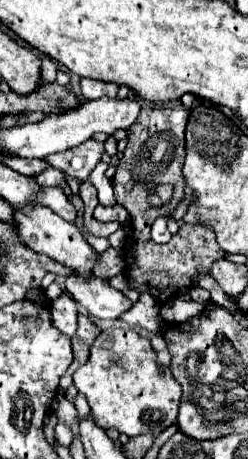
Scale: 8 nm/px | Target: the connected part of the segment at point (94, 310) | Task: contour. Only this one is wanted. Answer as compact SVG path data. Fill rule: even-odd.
M68 276L66 290L78 300L94 318L120 318L132 308L132 302L112 288L106 280L78 280L78 276Z

